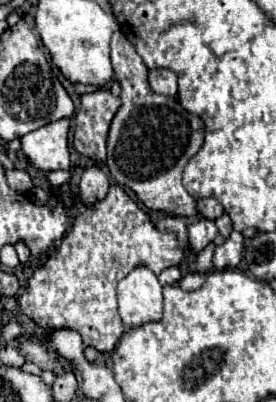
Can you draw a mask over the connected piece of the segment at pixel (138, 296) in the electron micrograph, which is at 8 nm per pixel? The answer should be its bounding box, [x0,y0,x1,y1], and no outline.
[117,267,163,327]

